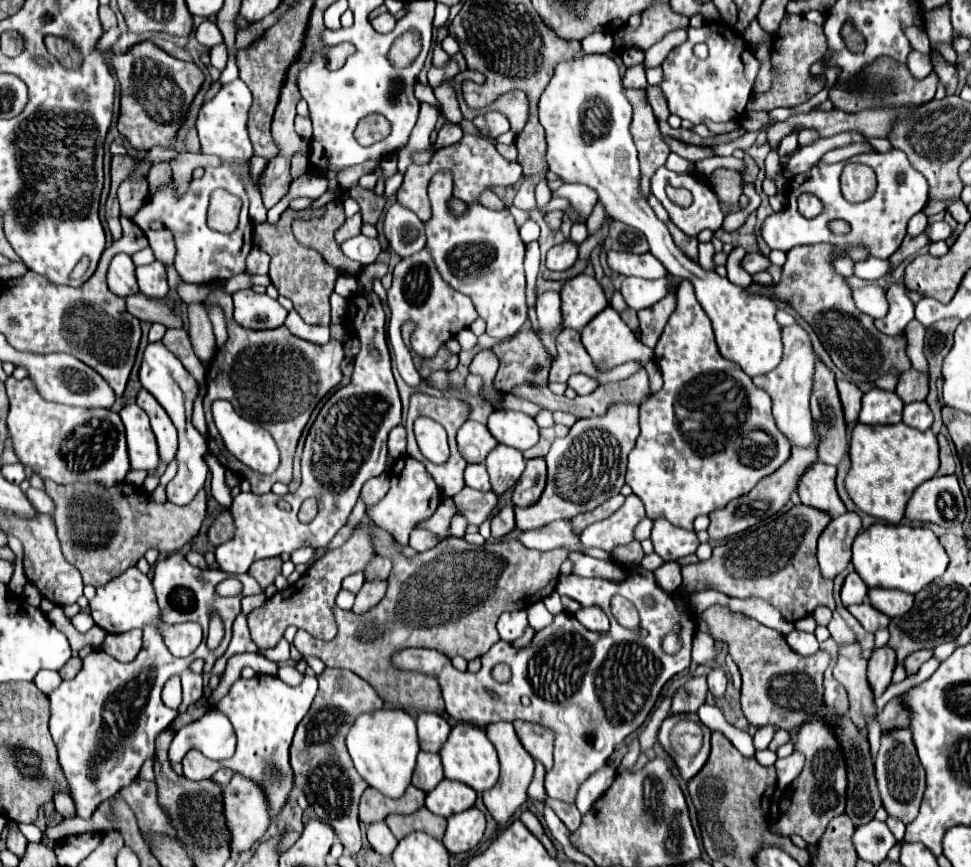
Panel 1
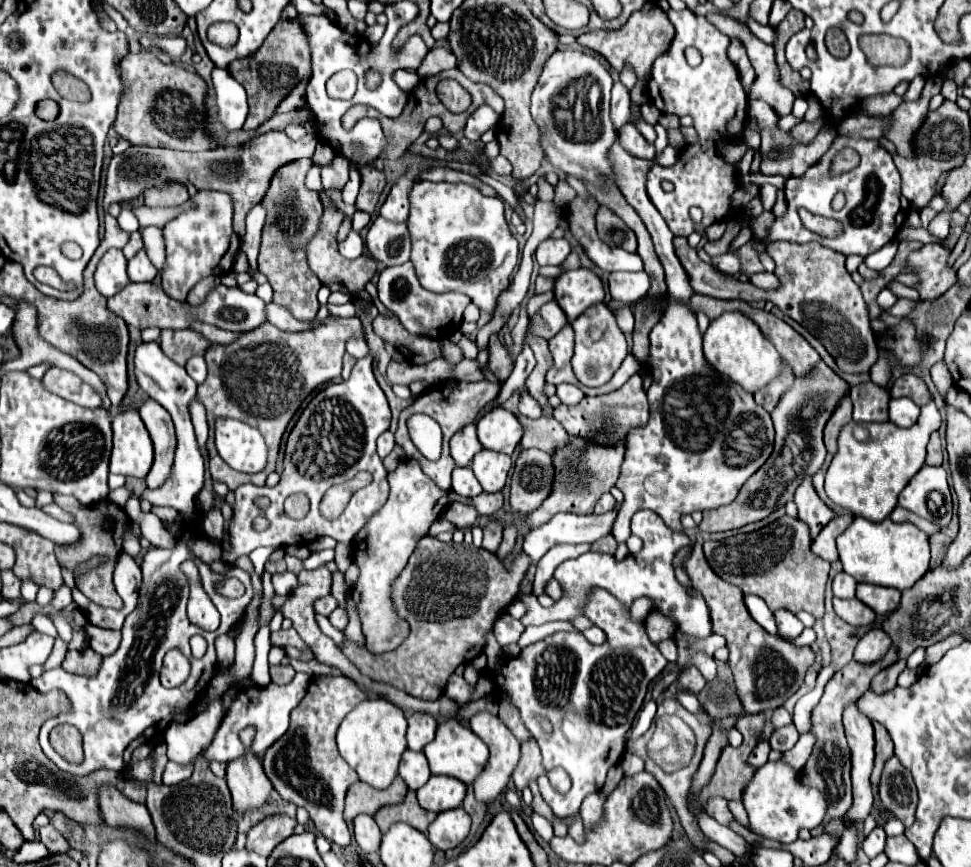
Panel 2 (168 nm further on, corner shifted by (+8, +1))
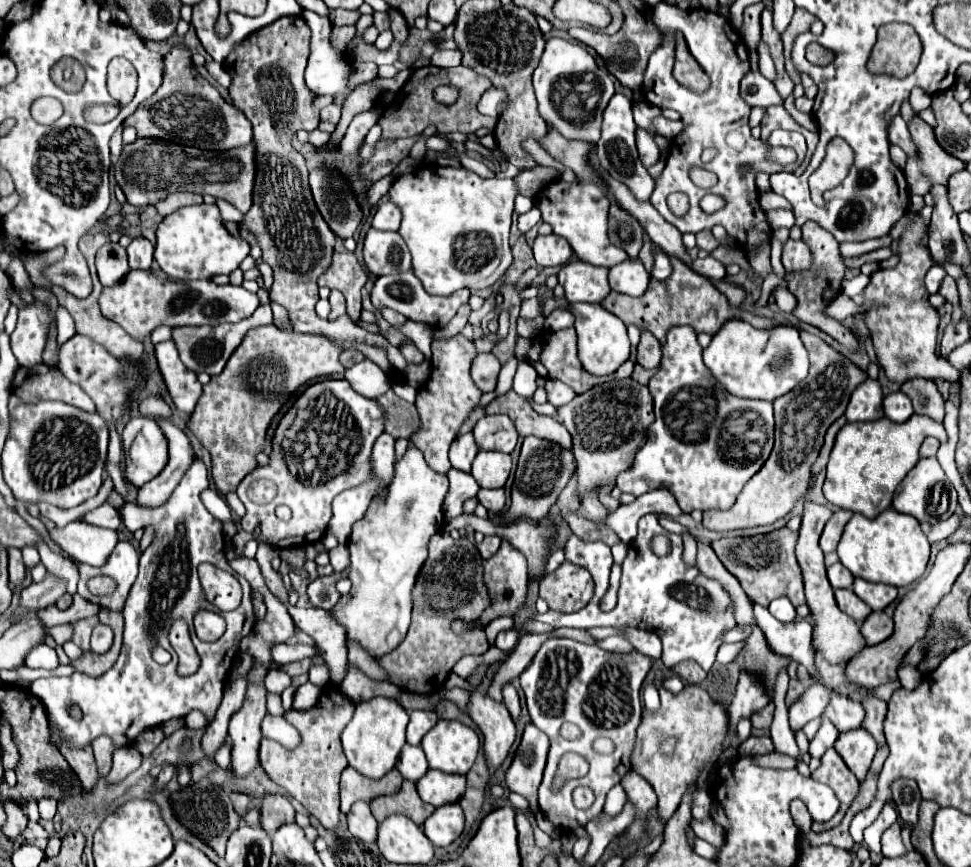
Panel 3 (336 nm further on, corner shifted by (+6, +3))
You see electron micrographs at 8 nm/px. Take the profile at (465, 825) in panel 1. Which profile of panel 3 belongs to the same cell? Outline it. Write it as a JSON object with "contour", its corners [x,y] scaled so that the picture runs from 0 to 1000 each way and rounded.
{"contour":[[[472,926],[451,931],[437,949],[439,965],[449,977],[461,977],[478,958],[478,935]]]}

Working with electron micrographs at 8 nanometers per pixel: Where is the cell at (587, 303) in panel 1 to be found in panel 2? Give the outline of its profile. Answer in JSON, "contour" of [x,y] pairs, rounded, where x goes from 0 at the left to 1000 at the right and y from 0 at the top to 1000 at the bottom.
{"contour":[[[601,308],[579,315],[573,322],[571,338],[587,370],[591,370],[604,354],[622,347],[622,329],[618,319]]]}

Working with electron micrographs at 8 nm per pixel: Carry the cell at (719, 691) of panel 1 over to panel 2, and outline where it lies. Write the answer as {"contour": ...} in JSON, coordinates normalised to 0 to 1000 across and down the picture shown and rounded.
{"contour":[[[657,589],[651,596],[651,615],[657,617],[661,622],[661,633],[657,638],[647,640],[645,645],[641,645],[639,649],[634,645],[630,645],[630,640],[624,638],[612,638],[606,636],[593,645],[585,645],[581,649],[577,649],[571,659],[571,666],[579,672],[581,677],[581,686],[577,693],[573,693],[568,700],[558,700],[554,696],[553,689],[544,685],[538,689],[538,693],[542,696],[544,705],[542,709],[536,714],[542,723],[544,721],[558,721],[564,716],[591,716],[593,712],[599,709],[599,700],[604,696],[604,689],[608,686],[610,679],[618,677],[624,679],[628,686],[632,686],[639,696],[643,696],[645,702],[649,702],[649,698],[659,691],[659,689],[667,689],[674,696],[674,705],[680,705],[682,709],[690,712],[696,721],[696,728],[700,732],[694,732],[696,746],[698,746],[698,760],[696,767],[698,772],[702,772],[700,765],[706,765],[709,769],[719,769],[721,776],[725,779],[727,785],[733,785],[737,781],[737,762],[735,758],[723,753],[723,751],[713,751],[709,744],[711,735],[729,735],[733,732],[733,716],[731,716],[731,705],[727,693],[723,691],[723,686],[713,686],[706,677],[702,677],[696,666],[694,666],[694,640],[706,631],[711,626],[709,617],[702,612],[694,612],[690,608],[686,608],[686,603],[682,601],[680,594],[676,594],[674,589]]]}

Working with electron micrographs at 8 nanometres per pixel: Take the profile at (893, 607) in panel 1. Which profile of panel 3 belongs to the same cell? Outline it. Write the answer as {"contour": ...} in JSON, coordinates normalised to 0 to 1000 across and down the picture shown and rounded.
{"contour":[[[880,668],[880,684],[898,700],[898,705],[910,705],[923,689],[925,679],[910,672],[896,672],[892,668]]]}

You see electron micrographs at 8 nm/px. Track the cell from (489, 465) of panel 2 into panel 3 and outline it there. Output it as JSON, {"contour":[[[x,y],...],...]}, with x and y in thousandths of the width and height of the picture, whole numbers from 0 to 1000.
{"contour":[[[494,520],[486,534],[486,550],[498,564],[513,564],[519,562],[525,548],[525,525],[513,520]]]}

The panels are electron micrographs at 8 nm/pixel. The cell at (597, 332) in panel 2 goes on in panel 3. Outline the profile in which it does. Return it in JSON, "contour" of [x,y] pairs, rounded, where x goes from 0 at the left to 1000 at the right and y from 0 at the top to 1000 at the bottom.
{"contour":[[[591,349],[585,356],[593,366],[593,384],[595,384],[595,414],[599,423],[610,433],[630,433],[647,412],[649,412],[649,393],[645,386],[645,375],[620,356],[616,349]]]}

